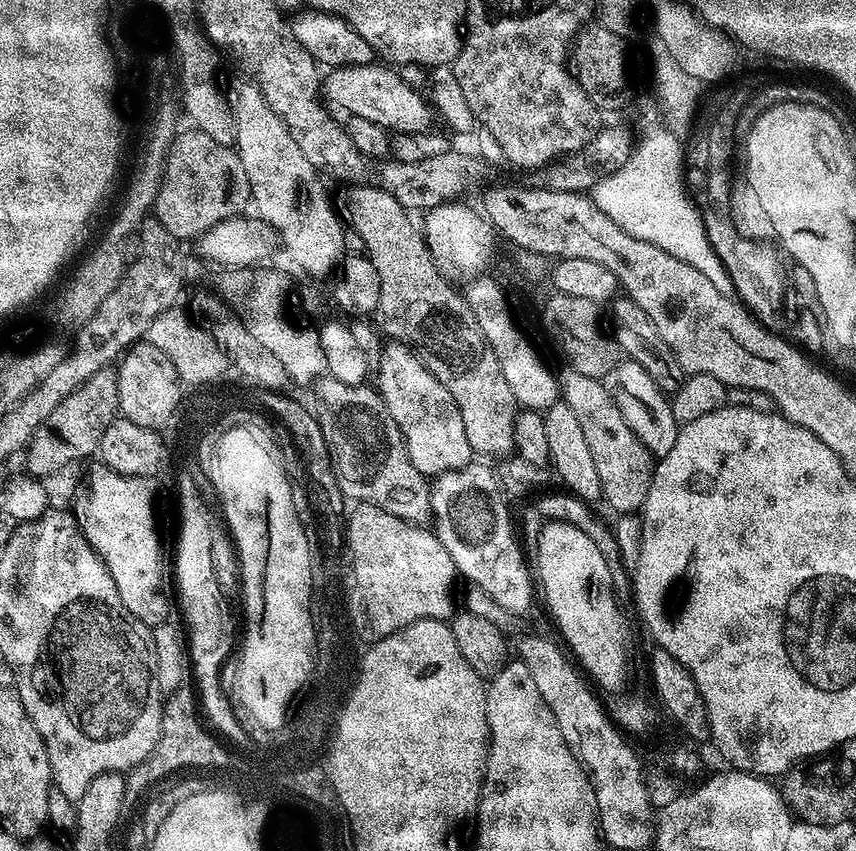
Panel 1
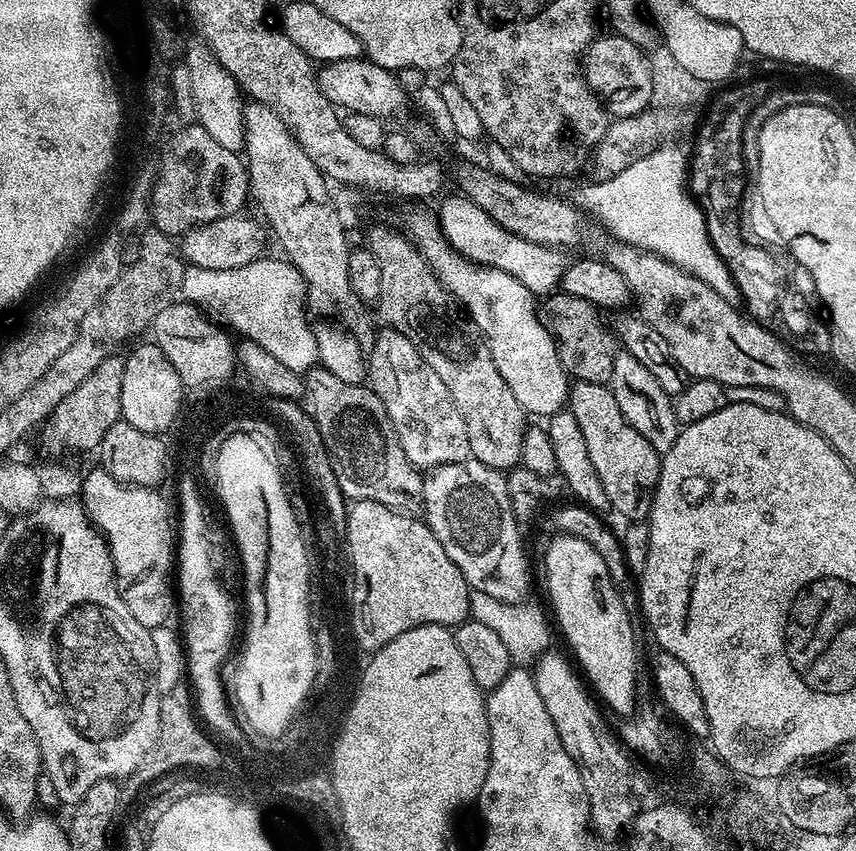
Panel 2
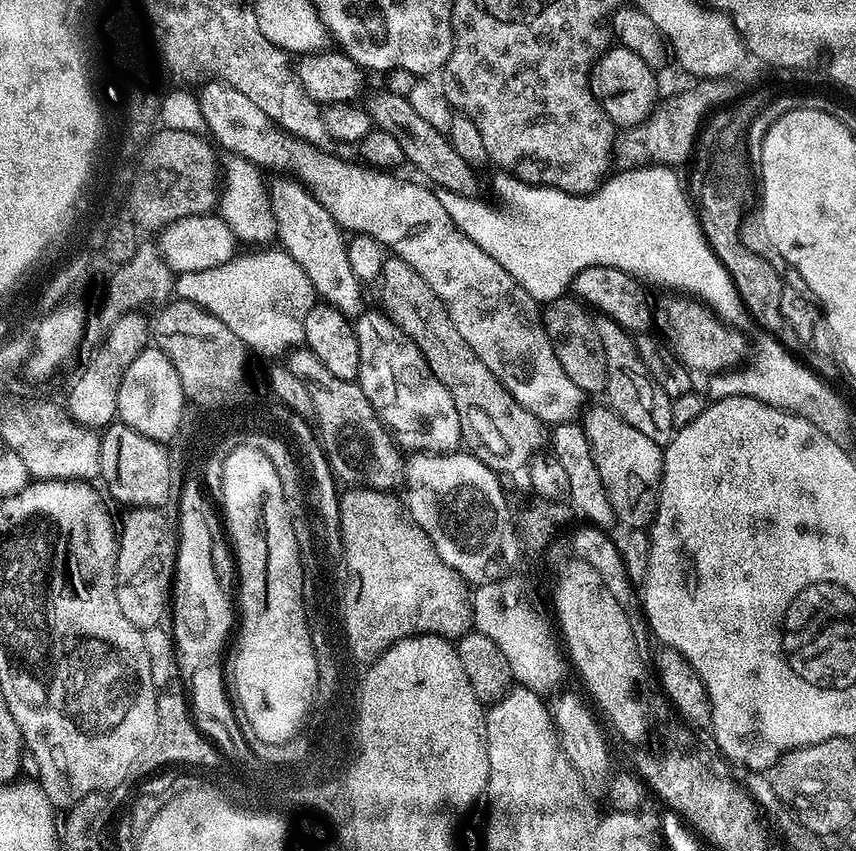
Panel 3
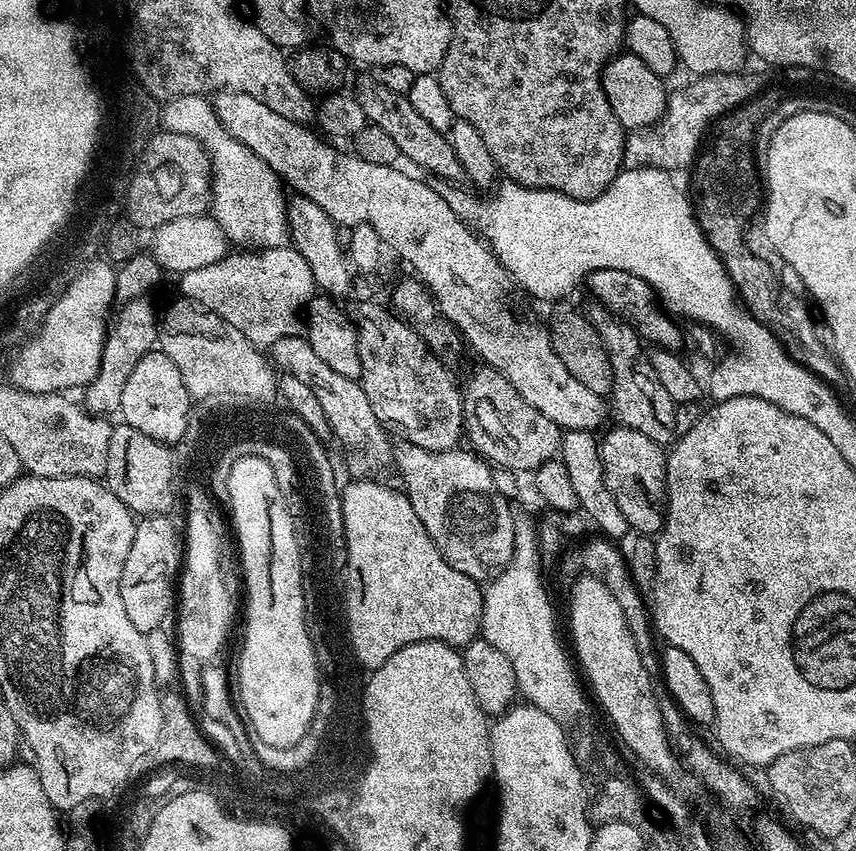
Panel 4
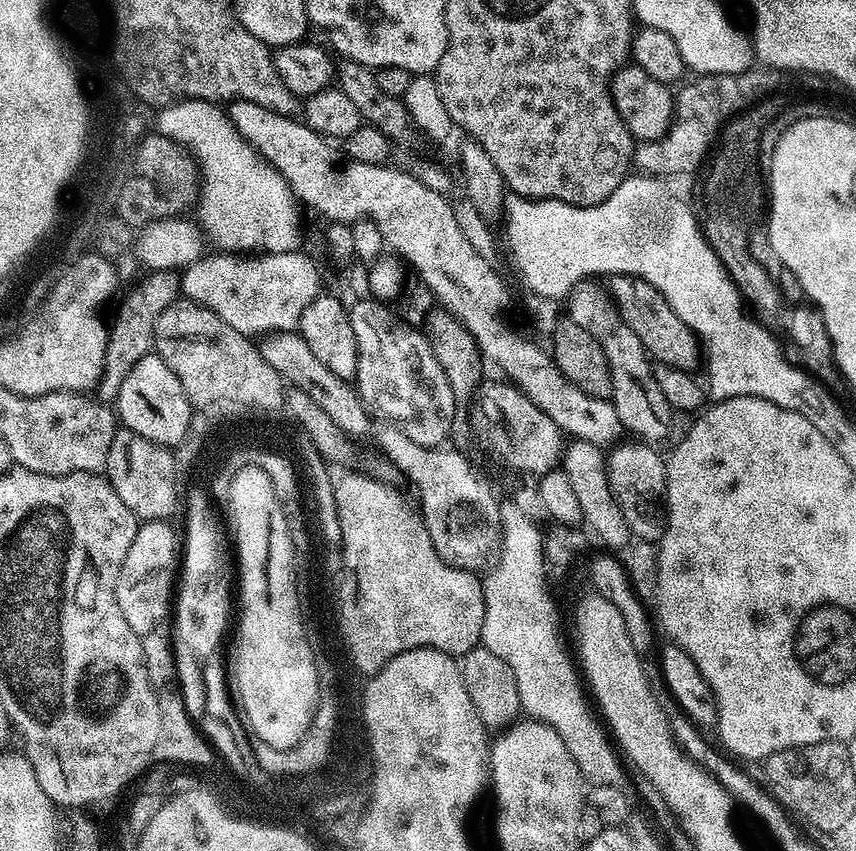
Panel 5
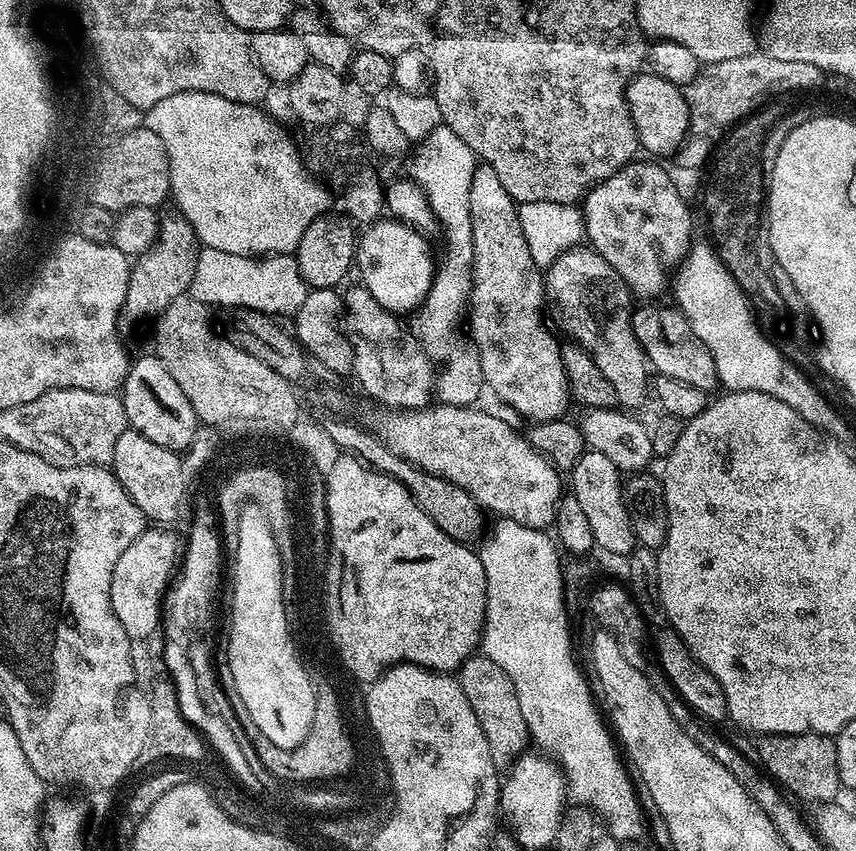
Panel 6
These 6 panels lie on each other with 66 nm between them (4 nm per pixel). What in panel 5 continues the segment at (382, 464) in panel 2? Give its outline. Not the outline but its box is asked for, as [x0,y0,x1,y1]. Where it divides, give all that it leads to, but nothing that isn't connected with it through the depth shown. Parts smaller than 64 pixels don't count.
[258,331,370,433]

